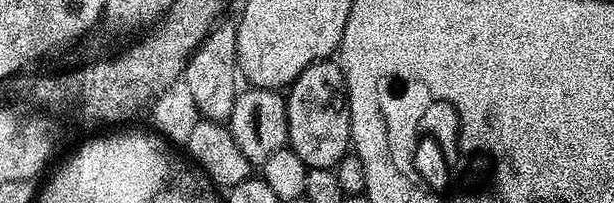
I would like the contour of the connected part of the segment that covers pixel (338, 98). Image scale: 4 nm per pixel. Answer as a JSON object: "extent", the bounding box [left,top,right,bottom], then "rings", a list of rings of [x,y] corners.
{"extent":[285,61,351,168],"rings":[[[323,61],[308,65],[300,77],[296,77],[285,92],[286,108],[288,109],[289,148],[304,161],[306,168],[328,167],[337,168],[338,163],[351,150],[350,141],[350,102],[346,92],[346,82],[341,66],[334,61]]]}

